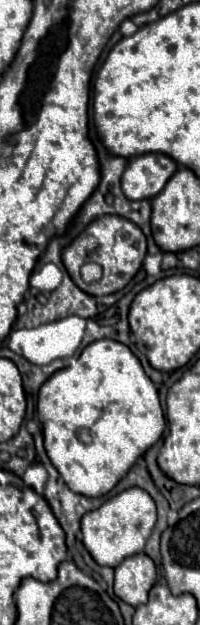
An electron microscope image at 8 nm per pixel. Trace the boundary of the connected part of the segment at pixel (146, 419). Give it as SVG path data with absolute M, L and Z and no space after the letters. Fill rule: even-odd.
M96 340L88 344L70 366L54 372L54 376L50 376L40 388L38 418L42 422L48 458L66 480L66 486L72 492L92 498L106 496L128 474L136 460L160 440L166 428L156 386L144 374L140 360L130 352L130 348L116 340ZM78 428L88 428L92 432L92 444L82 444L76 438Z

